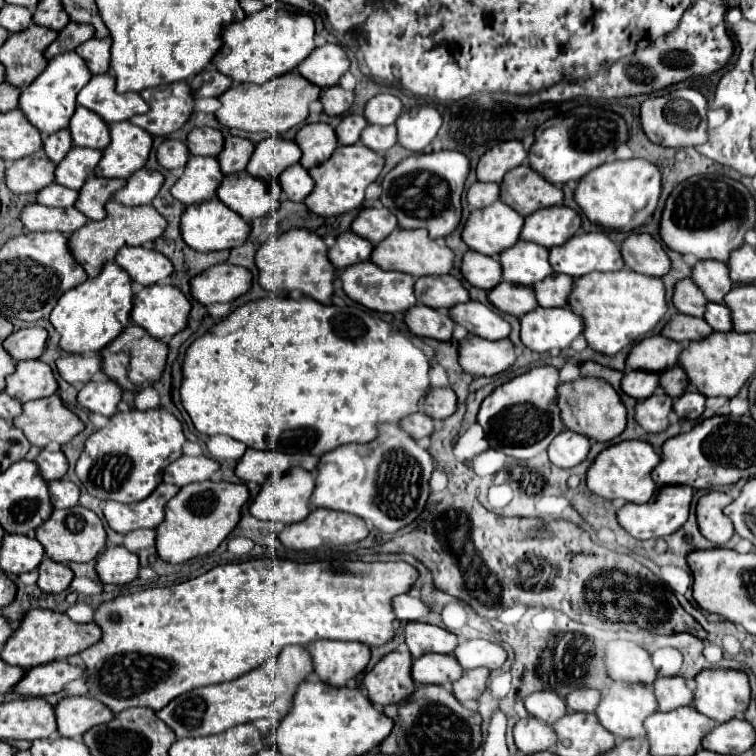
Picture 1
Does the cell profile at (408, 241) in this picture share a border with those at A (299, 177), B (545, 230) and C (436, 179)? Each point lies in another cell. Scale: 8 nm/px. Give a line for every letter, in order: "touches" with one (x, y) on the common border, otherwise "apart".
A: apart
B: apart
C: touches (419, 228)

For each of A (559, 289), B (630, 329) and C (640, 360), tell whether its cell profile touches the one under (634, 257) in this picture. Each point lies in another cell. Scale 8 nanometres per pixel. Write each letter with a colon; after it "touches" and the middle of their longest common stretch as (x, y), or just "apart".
A: apart
B: touches (642, 273)
C: apart

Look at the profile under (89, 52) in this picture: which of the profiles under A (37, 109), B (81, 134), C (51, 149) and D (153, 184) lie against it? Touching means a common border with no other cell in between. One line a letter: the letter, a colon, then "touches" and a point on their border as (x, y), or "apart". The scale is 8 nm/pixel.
A: touches (83, 61)
B: apart
C: apart
D: apart

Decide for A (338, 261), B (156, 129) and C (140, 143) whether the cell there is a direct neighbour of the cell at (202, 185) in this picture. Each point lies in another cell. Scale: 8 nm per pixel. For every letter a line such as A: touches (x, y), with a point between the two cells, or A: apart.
A: apart
B: apart
C: apart

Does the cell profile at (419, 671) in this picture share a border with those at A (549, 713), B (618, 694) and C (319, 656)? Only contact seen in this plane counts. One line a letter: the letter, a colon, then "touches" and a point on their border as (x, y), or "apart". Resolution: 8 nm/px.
A: apart
B: apart
C: apart

